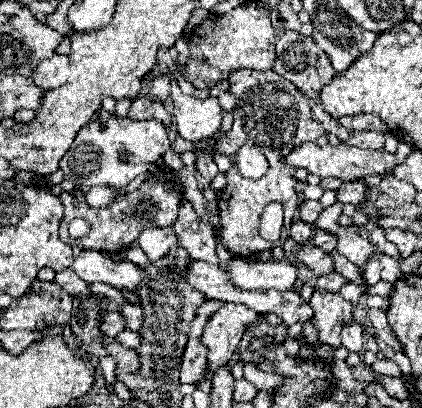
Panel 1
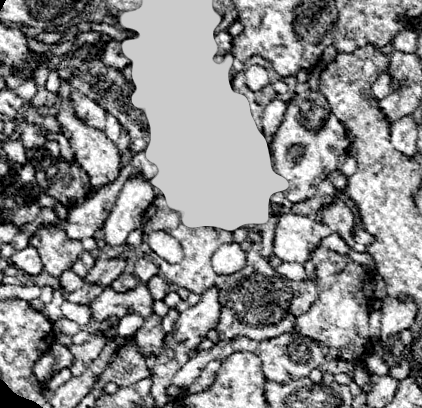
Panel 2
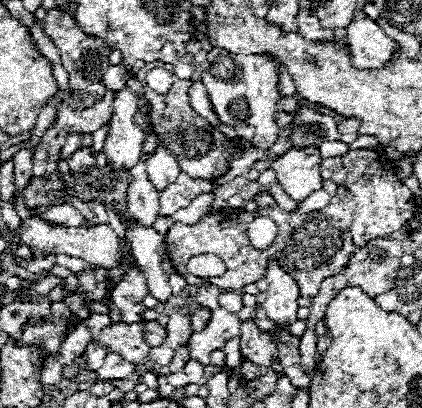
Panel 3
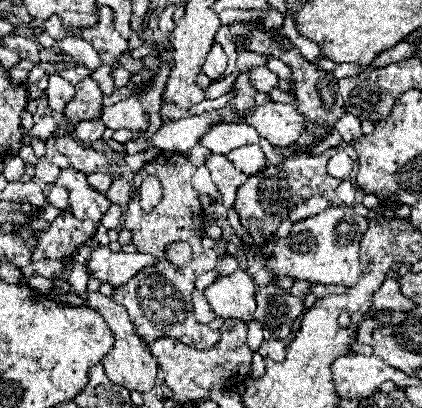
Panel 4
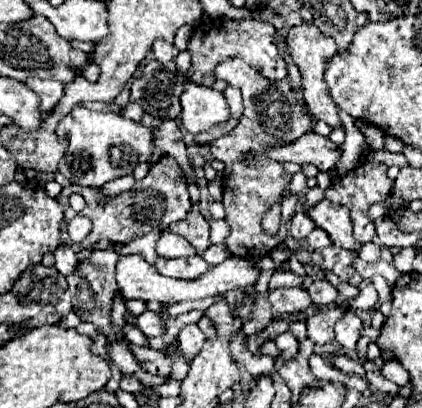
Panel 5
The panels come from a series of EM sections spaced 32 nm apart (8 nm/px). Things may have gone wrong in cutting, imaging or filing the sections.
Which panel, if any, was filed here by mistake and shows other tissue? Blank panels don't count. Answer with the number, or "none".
none

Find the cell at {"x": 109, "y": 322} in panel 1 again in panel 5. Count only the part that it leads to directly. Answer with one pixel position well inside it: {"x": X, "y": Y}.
{"x": 135, "y": 337}

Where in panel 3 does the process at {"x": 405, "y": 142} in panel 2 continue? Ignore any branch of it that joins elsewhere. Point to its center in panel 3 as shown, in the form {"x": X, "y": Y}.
{"x": 307, "y": 24}

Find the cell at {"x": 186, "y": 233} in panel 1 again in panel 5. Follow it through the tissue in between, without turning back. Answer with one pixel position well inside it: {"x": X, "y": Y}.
{"x": 195, "y": 228}

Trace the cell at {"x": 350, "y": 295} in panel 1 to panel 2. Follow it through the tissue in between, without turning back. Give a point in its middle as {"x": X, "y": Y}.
{"x": 69, "y": 282}

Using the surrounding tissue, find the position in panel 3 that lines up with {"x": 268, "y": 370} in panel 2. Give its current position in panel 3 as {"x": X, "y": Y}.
{"x": 364, "y": 288}

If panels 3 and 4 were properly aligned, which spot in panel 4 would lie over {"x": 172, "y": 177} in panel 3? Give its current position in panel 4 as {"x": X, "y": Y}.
{"x": 242, "y": 168}

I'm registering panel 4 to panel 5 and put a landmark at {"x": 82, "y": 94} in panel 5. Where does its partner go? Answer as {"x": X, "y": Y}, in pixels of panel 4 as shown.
{"x": 352, "y": 299}

